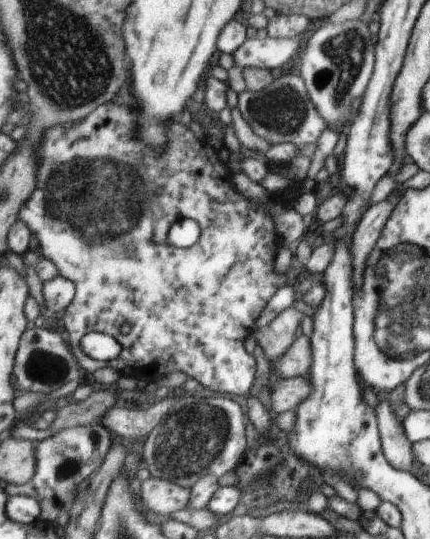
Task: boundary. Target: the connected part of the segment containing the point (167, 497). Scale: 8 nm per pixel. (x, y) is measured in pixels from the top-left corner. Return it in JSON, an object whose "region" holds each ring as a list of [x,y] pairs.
{"region":[[[152,476],[139,483],[139,492],[140,500],[148,510],[164,516],[186,508],[192,498],[191,489]]]}

